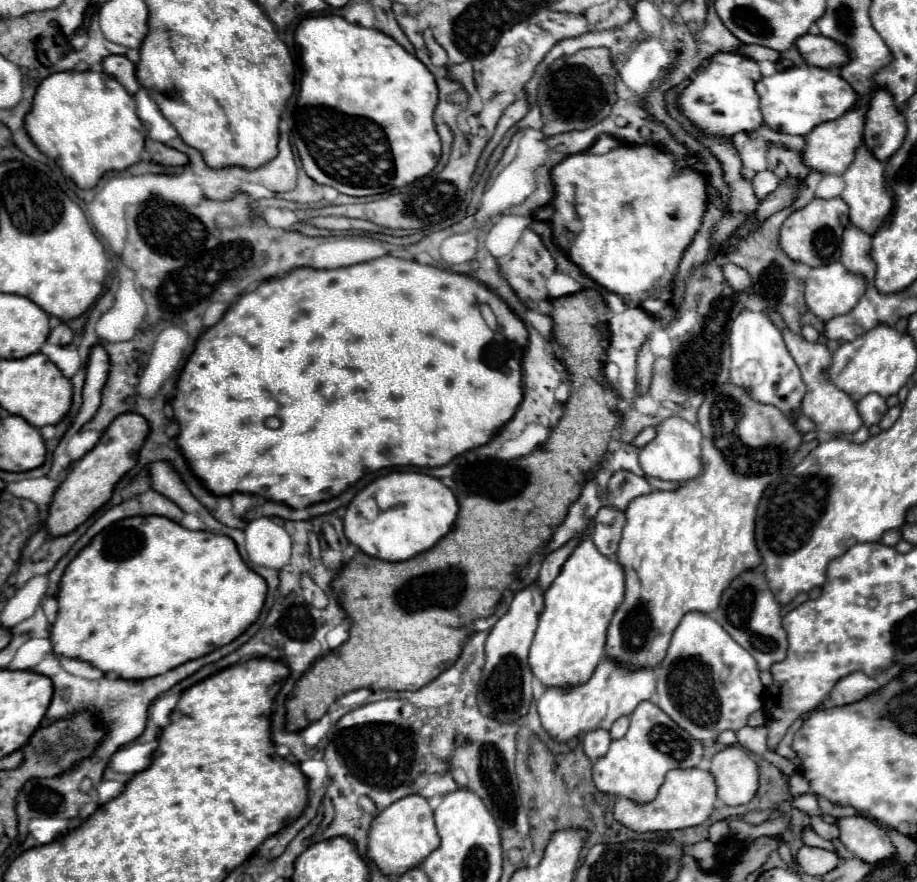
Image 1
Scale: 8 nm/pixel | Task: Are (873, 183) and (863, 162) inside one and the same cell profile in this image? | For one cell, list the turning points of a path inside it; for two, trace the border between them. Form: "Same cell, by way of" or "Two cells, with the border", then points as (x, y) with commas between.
Same cell, by way of (874, 170)

